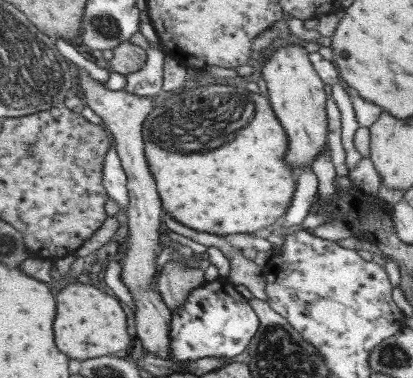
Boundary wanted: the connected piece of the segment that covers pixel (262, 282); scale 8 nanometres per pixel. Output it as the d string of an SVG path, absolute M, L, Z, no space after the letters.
M164 213L164 223L173 232L181 234L204 246L217 247L231 264L231 271L227 278L233 284L243 284L253 295L253 297L268 302L266 291L267 279L262 274L263 267L257 266L253 260L244 255L243 250L235 248L231 242L227 242L223 235L210 232L199 232L177 222L174 216Z

